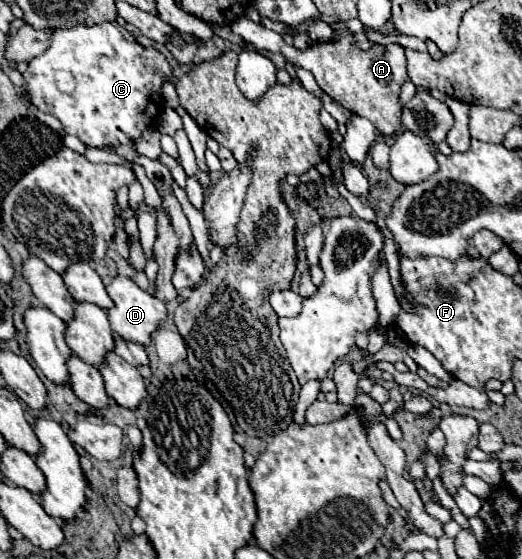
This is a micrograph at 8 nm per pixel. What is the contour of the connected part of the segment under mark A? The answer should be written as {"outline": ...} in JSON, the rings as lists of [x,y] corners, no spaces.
{"outline":[[[241,16],[231,24],[231,30],[251,42],[257,50],[269,50],[269,52],[279,52],[287,58],[289,64],[301,66],[309,70],[317,84],[335,100],[339,100],[347,110],[353,114],[371,120],[371,124],[379,130],[379,134],[391,138],[399,132],[401,128],[401,106],[399,106],[399,92],[401,86],[409,80],[407,76],[407,60],[403,56],[403,48],[397,44],[377,44],[371,50],[363,52],[355,48],[355,38],[353,32],[349,30],[335,30],[337,38],[329,42],[317,42],[311,44],[307,50],[295,50],[293,46],[287,46],[281,42],[281,36],[273,30],[267,30],[261,24],[251,22],[249,18]]]}

